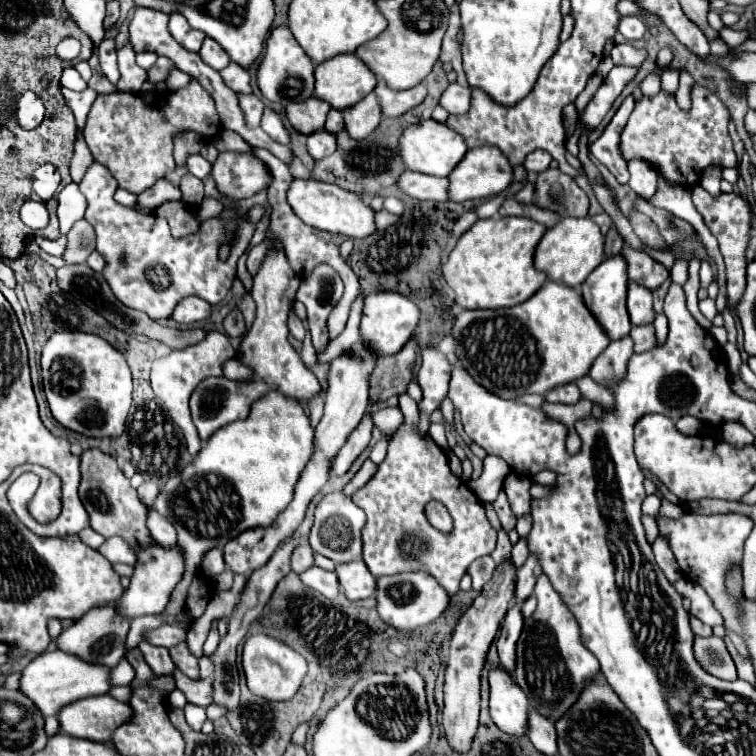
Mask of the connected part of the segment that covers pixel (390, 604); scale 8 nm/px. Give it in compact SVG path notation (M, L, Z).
M407 572L395 576L377 578L377 612L381 620L397 630L417 630L435 622L449 604L449 594L439 586L439 582L425 572Z

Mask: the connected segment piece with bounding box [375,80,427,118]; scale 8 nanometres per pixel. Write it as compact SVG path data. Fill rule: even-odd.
M379 80L375 86L375 94L379 98L383 116L397 118L397 116L405 114L407 110L413 110L415 106L419 106L427 98L427 88L423 84L419 84L415 88L395 92L395 90L389 90L383 80Z

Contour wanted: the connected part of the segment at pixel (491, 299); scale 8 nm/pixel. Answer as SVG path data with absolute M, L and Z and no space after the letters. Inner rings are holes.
M527 218L477 220L455 244L449 260L441 266L443 278L461 308L509 308L529 300L547 280L533 268L533 252L545 234L545 226Z

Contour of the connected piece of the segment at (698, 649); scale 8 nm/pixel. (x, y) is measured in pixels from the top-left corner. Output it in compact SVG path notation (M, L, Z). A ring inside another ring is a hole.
M695 636L693 650L695 650L695 660L711 676L717 676L717 678L723 678L723 680L735 680L737 678L735 662L733 662L731 654L727 652L723 638Z

